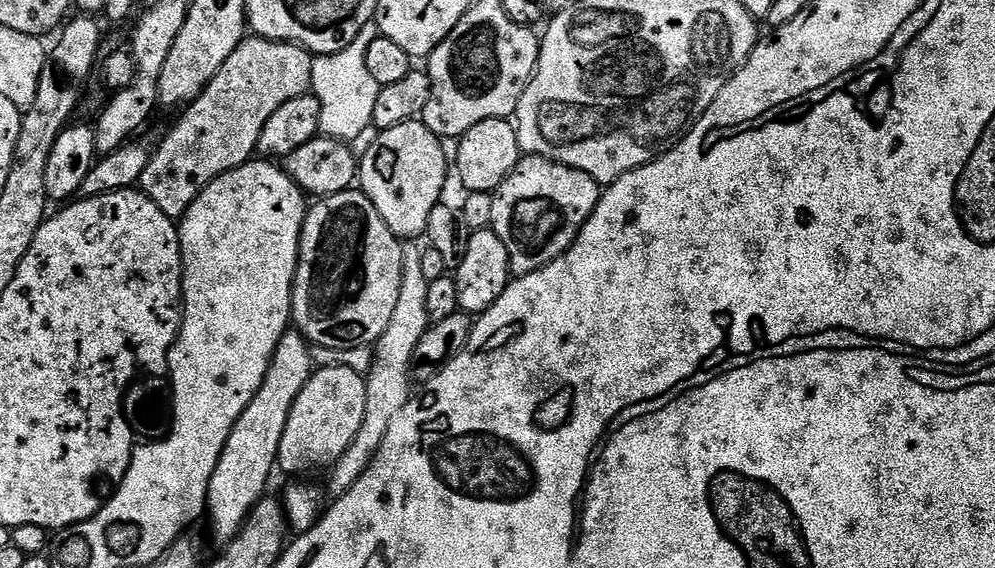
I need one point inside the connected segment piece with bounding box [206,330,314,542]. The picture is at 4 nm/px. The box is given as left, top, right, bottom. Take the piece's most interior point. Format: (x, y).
(239, 481)

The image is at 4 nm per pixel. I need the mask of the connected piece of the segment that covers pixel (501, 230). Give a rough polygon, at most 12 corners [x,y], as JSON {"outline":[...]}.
{"outline":[[525,155],[490,227],[512,276],[575,242],[600,201],[582,170]]}

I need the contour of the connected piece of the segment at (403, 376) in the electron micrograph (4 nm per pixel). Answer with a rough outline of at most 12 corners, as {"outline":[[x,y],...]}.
{"outline":[[403,245],[402,290],[366,371],[366,418],[338,461],[336,494],[376,457],[414,388],[430,321],[421,245]]}

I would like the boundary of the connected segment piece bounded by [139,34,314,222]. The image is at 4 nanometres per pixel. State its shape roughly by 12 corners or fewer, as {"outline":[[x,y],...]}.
{"outline":[[255,34],[179,113],[139,183],[174,222],[253,159],[312,53]]}

